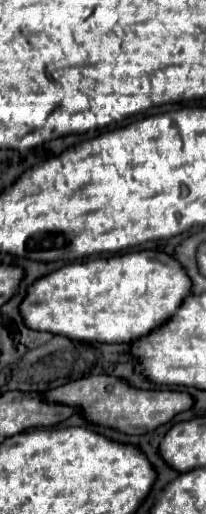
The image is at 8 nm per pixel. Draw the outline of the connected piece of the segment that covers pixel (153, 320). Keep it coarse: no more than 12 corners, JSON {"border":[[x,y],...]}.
{"border":[[162,251],[70,263],[36,279],[24,325],[130,343],[190,279]]}

